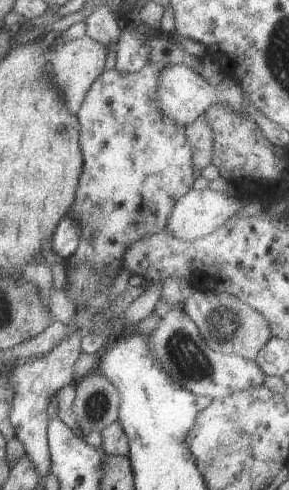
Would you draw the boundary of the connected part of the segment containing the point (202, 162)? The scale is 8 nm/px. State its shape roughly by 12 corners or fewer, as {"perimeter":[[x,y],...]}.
{"perimeter":[[205,115],[186,125],[192,166],[212,163],[215,136]]}

